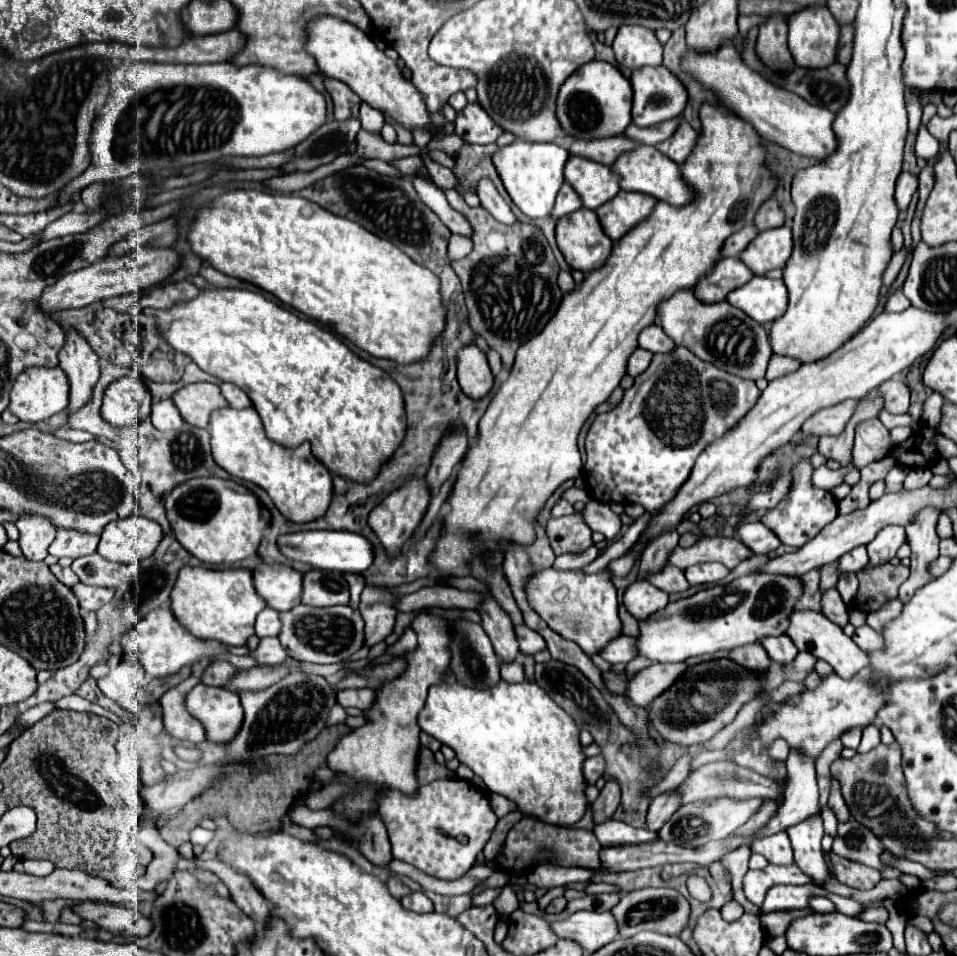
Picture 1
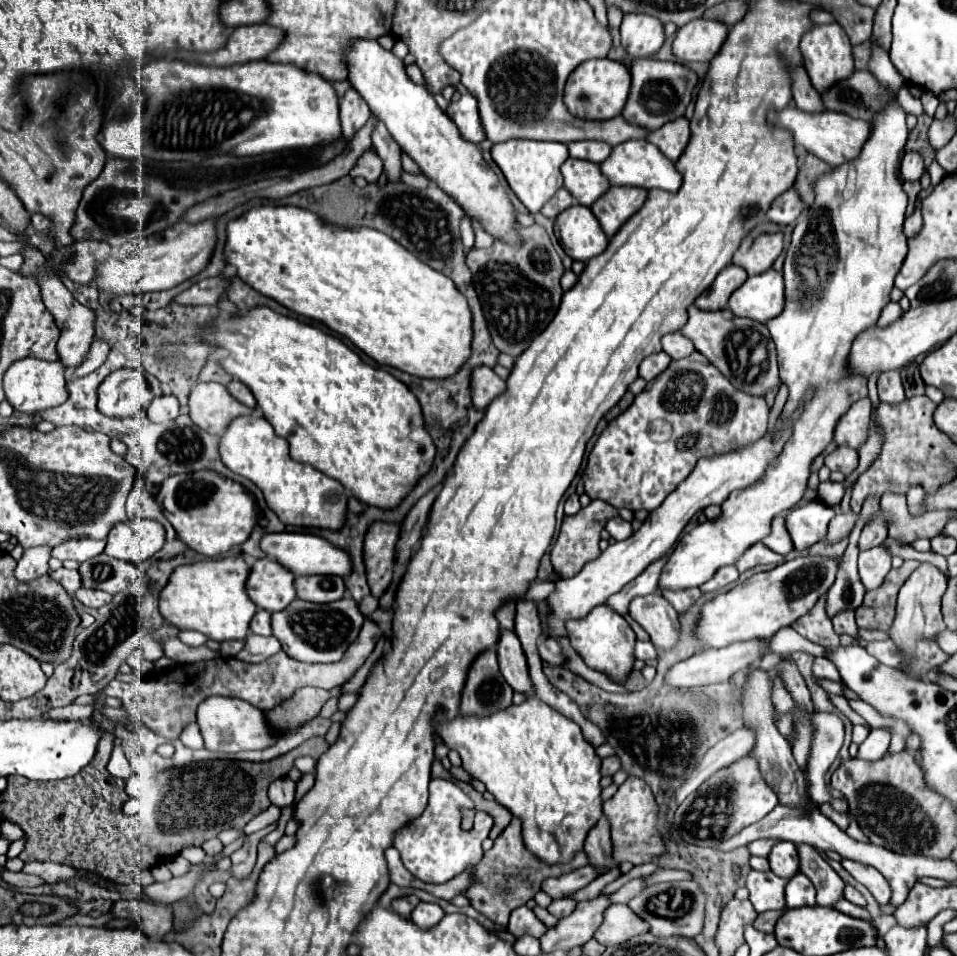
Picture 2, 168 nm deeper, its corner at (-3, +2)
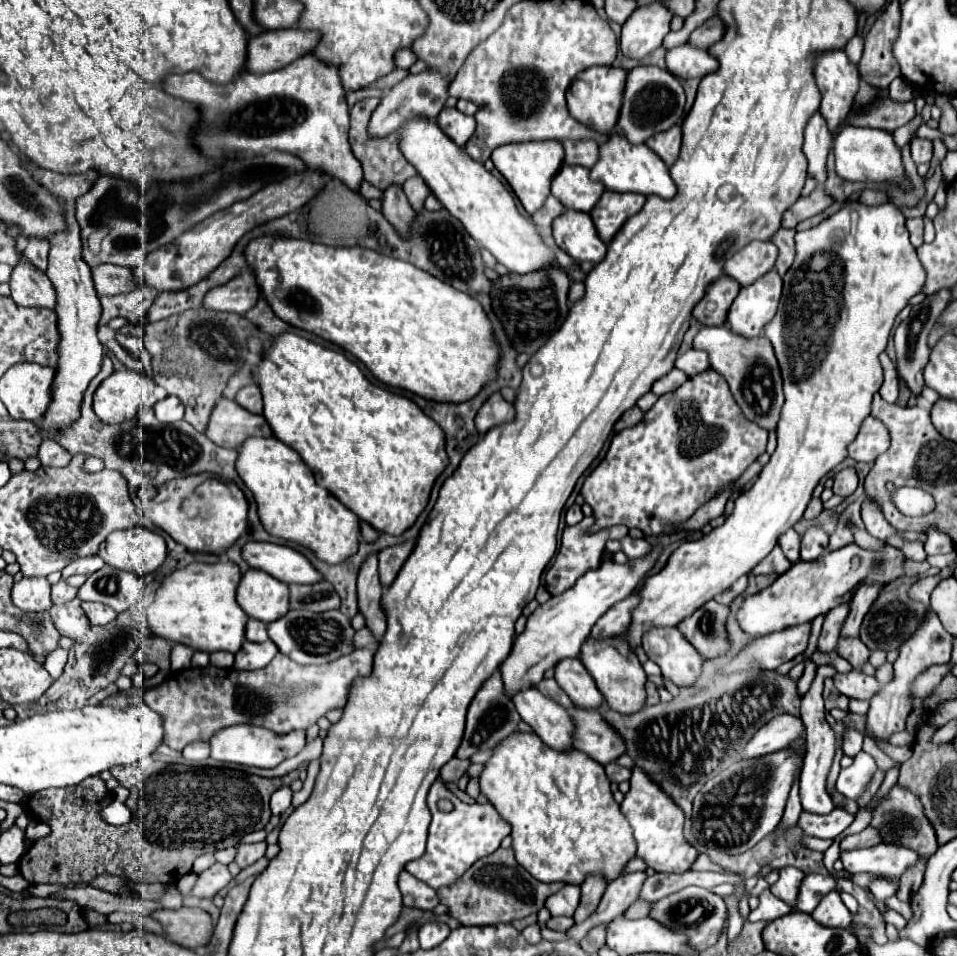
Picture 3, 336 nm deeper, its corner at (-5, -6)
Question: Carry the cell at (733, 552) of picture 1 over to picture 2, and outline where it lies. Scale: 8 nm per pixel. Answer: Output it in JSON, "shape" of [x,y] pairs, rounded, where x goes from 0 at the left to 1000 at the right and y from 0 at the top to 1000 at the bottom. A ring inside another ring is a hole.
{"shape":[[[789,568],[772,583],[768,593],[770,593],[772,599],[776,599],[776,597],[781,597],[781,595],[785,595],[789,591],[795,591],[795,589],[810,589],[810,591],[814,591],[814,589],[818,589],[818,581],[808,578],[797,568]]]}

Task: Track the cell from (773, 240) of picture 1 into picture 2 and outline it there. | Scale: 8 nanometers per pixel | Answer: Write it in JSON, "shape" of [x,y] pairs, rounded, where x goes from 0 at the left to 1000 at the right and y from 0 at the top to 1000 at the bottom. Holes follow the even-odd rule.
{"shape":[[[818,242],[793,248],[778,248],[766,267],[766,275],[774,277],[783,288],[793,288],[808,279],[818,258]]]}

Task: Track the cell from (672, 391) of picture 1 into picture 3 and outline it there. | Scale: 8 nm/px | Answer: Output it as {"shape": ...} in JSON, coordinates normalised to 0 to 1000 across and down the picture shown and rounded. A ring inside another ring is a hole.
{"shape":[[[741,386],[724,392],[712,407],[689,415],[689,419],[680,430],[674,432],[674,438],[668,445],[651,449],[638,459],[632,480],[622,488],[622,493],[618,493],[607,509],[607,518],[611,526],[618,528],[622,539],[622,549],[615,553],[615,558],[641,549],[653,549],[657,553],[666,551],[674,560],[701,560],[735,526],[745,522],[745,518],[755,507],[772,501],[774,495],[795,474],[799,474],[799,465],[801,451],[778,438],[762,409],[762,403],[749,388]]]}

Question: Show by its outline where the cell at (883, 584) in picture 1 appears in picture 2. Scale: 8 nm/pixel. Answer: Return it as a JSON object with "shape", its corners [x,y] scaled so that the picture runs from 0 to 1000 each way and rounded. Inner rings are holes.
{"shape":[[[946,587],[939,595],[931,595],[914,618],[906,618],[904,629],[900,635],[893,639],[896,654],[898,656],[908,656],[908,658],[921,658],[929,660],[933,647],[935,647],[935,629],[941,612],[946,606],[958,595],[958,587]]]}

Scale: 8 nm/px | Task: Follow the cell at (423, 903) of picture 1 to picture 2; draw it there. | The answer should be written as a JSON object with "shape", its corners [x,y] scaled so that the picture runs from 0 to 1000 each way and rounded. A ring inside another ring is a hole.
{"shape":[[[440,942],[440,945],[432,951],[432,955],[429,955],[429,963],[436,965],[438,970],[444,970],[444,972],[446,972],[446,970],[459,965],[463,957],[465,957],[465,955],[463,955],[463,951],[461,951],[457,945],[442,945],[442,942]]]}

